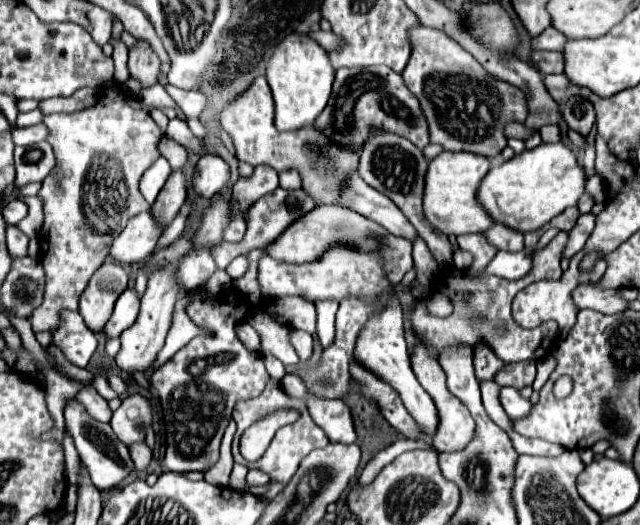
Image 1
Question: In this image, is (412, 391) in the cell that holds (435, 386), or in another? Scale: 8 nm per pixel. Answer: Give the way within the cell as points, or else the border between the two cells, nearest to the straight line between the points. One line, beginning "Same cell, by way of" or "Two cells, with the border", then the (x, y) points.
Two cells, with the border (411, 359), (411, 367), (423, 389), (433, 398), (440, 417), (439, 428), (434, 440)

